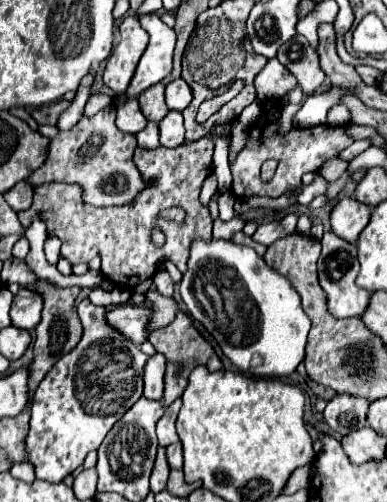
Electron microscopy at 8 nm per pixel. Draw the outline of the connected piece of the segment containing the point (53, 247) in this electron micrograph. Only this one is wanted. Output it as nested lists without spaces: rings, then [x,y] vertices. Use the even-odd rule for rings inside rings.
[[[47,238],[47,242],[45,242],[45,256],[47,256],[49,264],[57,264],[57,260],[59,260],[59,248],[61,248],[61,240]]]

